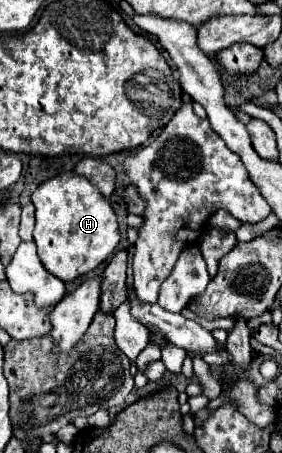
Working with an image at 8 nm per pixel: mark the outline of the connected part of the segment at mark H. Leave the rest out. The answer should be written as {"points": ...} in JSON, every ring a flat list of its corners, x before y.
{"points":[[64,172,42,182,32,194,32,204,36,206,34,242,38,246,38,256,44,268,64,282,92,272,120,242,118,222,110,202,90,180,74,172]]}

